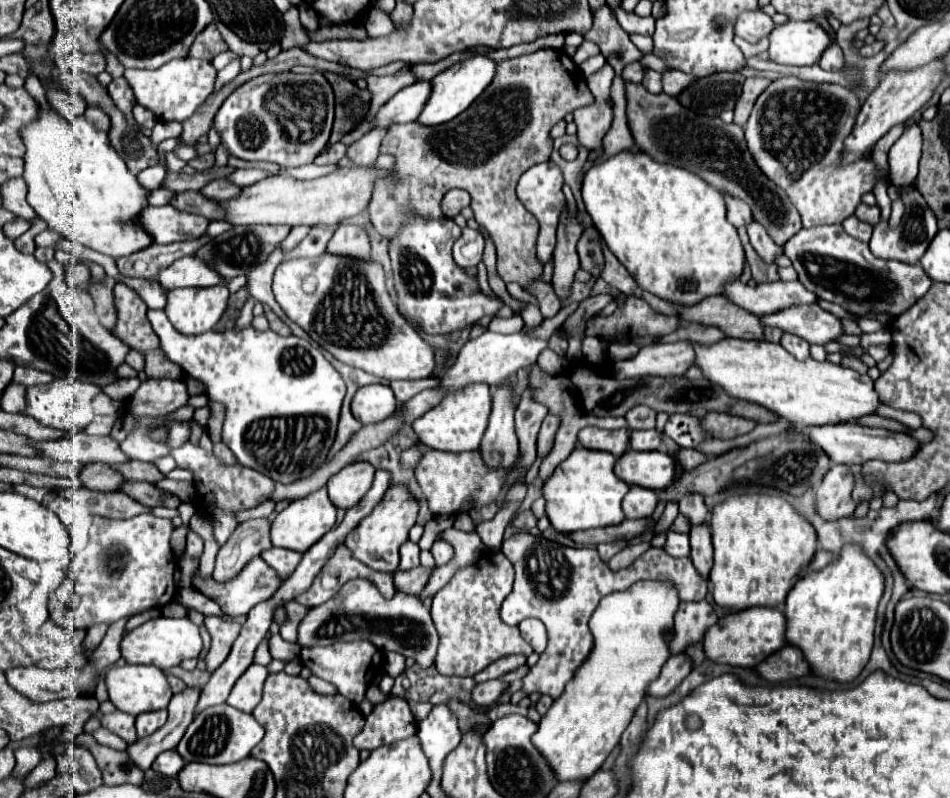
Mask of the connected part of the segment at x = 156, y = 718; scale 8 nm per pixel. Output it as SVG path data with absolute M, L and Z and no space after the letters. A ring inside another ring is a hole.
M156 710L156 712L144 712L140 716L136 716L136 730L138 730L138 738L146 738L150 734L154 734L160 726L166 724L168 712L166 710Z

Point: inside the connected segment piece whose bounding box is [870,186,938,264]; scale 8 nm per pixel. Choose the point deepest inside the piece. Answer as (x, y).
(907, 243)

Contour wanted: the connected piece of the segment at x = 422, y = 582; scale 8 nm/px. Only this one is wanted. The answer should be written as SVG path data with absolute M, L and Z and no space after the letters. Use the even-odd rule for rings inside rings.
M418 566L412 570L404 570L404 572L398 570L394 576L394 586L400 588L402 592L418 594L428 584L430 574L432 574L432 568L426 568L426 566Z

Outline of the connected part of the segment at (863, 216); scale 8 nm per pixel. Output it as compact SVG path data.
M860 204L860 208L856 210L856 218L860 220L860 222L866 222L866 224L870 224L870 226L876 226L876 220L880 220L880 210L878 210L878 206L864 206L864 204Z

